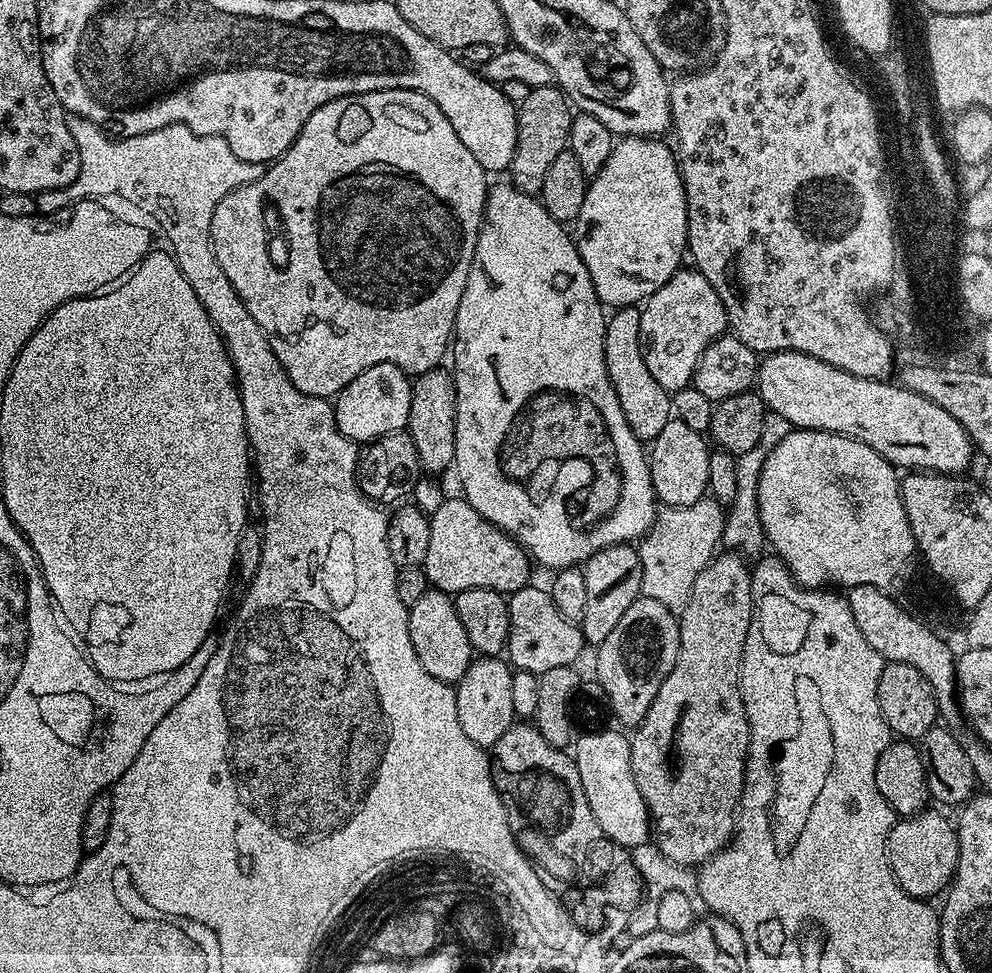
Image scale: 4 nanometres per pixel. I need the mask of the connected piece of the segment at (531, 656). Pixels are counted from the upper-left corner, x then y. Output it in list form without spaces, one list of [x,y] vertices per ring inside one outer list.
[[[535,586],[520,588],[508,596],[510,634],[506,660],[513,669],[522,672],[541,673],[554,670],[554,666],[572,666],[577,662],[586,641],[580,624],[566,619],[554,606],[551,591]]]

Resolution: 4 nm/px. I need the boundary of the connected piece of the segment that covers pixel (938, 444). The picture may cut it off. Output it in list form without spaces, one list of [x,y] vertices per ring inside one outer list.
[[[777,350],[759,361],[754,388],[764,399],[765,409],[782,415],[793,429],[833,432],[866,442],[870,450],[878,450],[882,458],[900,470],[963,473],[963,468],[972,460],[974,445],[962,425],[949,412],[942,410],[942,406],[914,394],[909,388],[901,388],[899,383],[888,383],[887,379],[858,378],[799,350]]]

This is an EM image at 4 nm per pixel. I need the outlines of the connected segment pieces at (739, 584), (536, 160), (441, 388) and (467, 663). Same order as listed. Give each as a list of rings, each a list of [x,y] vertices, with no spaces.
[[[724,550],[719,553],[705,568],[699,569],[694,579],[692,579],[692,589],[690,594],[683,601],[684,613],[679,613],[680,622],[680,653],[662,686],[658,686],[658,694],[646,710],[646,718],[635,725],[630,736],[630,766],[634,770],[634,782],[638,782],[638,790],[642,792],[642,798],[648,807],[648,814],[652,821],[652,832],[654,833],[654,843],[666,859],[683,866],[699,866],[704,864],[712,856],[717,856],[732,839],[736,825],[738,823],[738,809],[740,806],[740,796],[744,793],[744,771],[748,765],[748,743],[752,729],[748,726],[746,710],[742,702],[740,693],[740,667],[744,657],[744,647],[746,646],[746,634],[750,630],[752,621],[752,568],[749,561],[744,556],[735,551]]]
[[[559,87],[534,88],[526,94],[526,102],[518,105],[516,121],[518,122],[518,142],[516,153],[510,169],[511,183],[524,192],[538,194],[554,158],[568,148],[570,126],[574,115],[573,105]]]
[[[447,367],[432,368],[412,380],[410,418],[406,429],[418,450],[425,473],[438,474],[453,467],[456,458],[456,378]]]
[[[429,590],[422,594],[422,598],[408,609],[408,625],[410,642],[414,642],[418,662],[426,666],[426,674],[434,674],[434,678],[450,685],[464,677],[473,662],[474,653],[470,638],[466,638],[466,630],[458,619],[455,599],[449,593]]]

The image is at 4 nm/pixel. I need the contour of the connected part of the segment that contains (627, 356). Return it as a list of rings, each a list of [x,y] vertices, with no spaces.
[[[633,306],[630,308],[617,308],[607,317],[606,338],[604,339],[604,349],[606,350],[606,370],[610,374],[610,382],[618,394],[618,402],[622,406],[622,414],[626,414],[626,422],[630,430],[634,430],[636,437],[641,442],[651,442],[658,434],[662,434],[662,426],[673,419],[672,396],[663,388],[658,386],[658,381],[650,374],[649,367],[646,366],[644,348],[640,344],[640,308]]]

